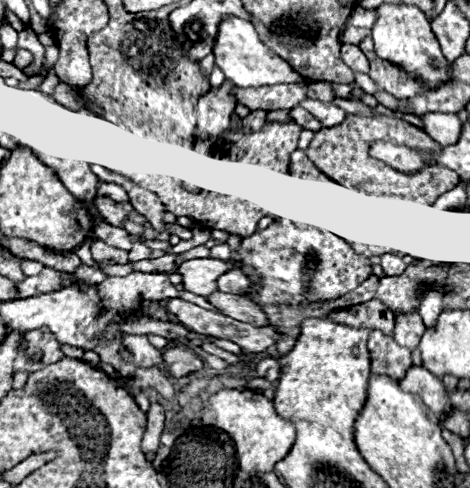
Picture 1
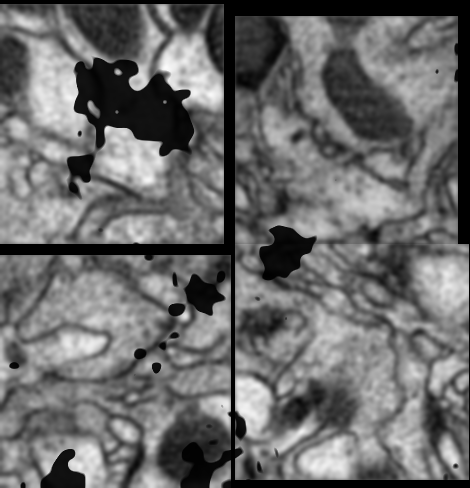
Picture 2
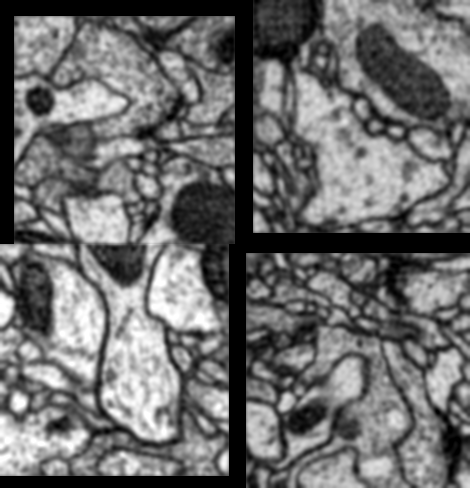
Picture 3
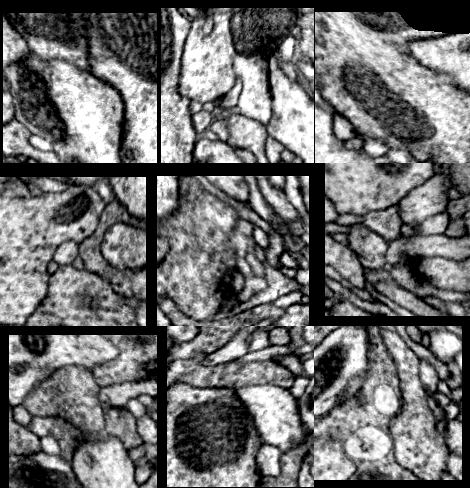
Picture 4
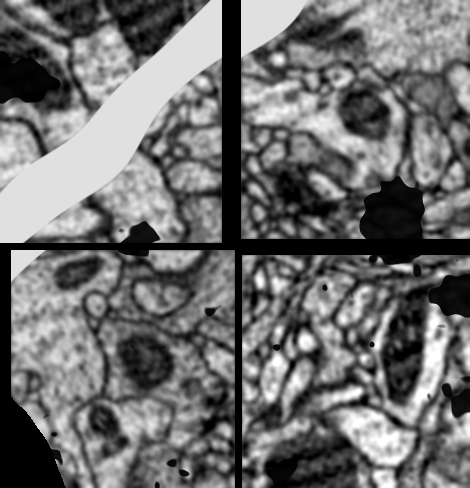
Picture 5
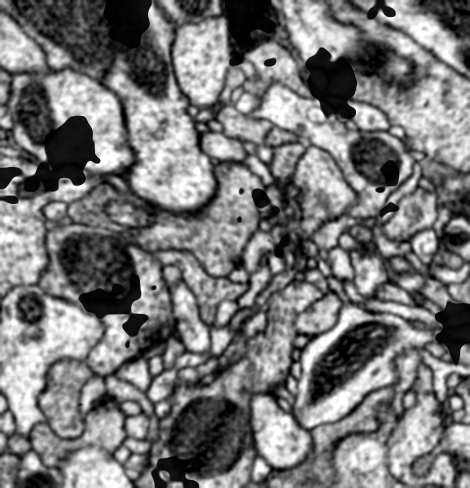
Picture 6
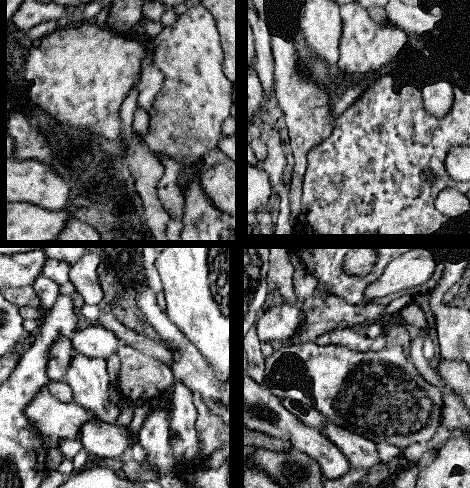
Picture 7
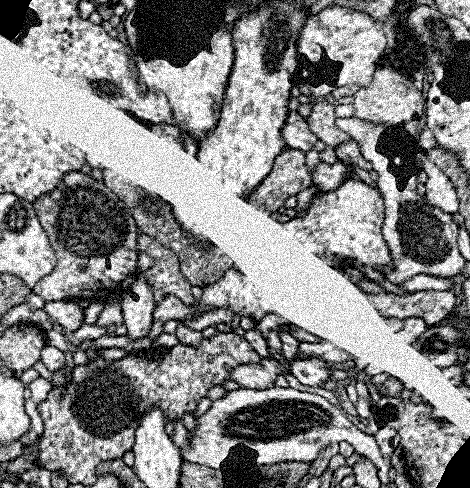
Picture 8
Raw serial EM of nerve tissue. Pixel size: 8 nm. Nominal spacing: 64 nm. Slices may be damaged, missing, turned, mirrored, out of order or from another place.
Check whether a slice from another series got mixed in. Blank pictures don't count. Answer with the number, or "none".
7

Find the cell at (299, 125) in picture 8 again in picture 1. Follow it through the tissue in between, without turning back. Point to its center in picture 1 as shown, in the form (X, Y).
(219, 326)

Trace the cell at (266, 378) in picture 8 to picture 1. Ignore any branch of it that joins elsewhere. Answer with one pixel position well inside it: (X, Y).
(213, 114)

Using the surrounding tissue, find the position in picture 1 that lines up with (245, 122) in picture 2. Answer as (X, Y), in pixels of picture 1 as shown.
(191, 392)

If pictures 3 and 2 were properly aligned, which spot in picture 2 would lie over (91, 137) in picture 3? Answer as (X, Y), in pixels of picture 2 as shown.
(70, 384)

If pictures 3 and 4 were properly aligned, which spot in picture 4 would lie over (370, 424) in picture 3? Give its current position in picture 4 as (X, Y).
(359, 402)

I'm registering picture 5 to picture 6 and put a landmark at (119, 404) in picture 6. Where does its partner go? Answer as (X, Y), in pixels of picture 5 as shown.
(215, 470)

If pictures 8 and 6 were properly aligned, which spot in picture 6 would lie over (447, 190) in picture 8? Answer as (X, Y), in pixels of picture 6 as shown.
(374, 112)

